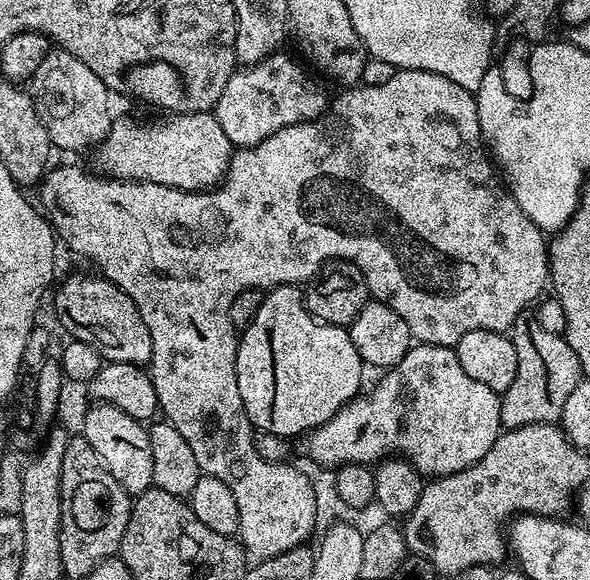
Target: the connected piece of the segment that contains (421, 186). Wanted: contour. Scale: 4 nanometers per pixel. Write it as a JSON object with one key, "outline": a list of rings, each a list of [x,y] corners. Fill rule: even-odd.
{"outline":[[[403,68],[401,70],[394,70],[389,73],[391,76],[387,80],[382,80],[379,84],[366,84],[361,86],[347,87],[344,92],[340,93],[338,97],[329,101],[325,112],[316,120],[305,120],[299,124],[289,124],[280,130],[276,130],[276,134],[272,134],[268,138],[264,138],[264,142],[254,144],[251,148],[238,148],[237,151],[231,155],[230,169],[226,172],[226,177],[222,179],[222,183],[201,192],[185,192],[179,188],[172,186],[160,186],[159,184],[151,184],[149,180],[115,180],[107,178],[101,174],[93,174],[89,176],[82,168],[77,168],[74,164],[62,164],[59,168],[51,167],[46,175],[42,177],[40,183],[37,185],[36,191],[38,196],[42,199],[40,203],[41,211],[44,213],[47,220],[50,222],[51,228],[54,229],[57,239],[62,240],[75,252],[78,256],[87,256],[92,263],[95,264],[97,271],[106,279],[111,280],[113,284],[118,285],[124,290],[124,294],[128,294],[128,298],[132,298],[132,302],[136,306],[136,310],[140,310],[140,318],[144,318],[144,326],[148,326],[148,334],[152,342],[152,354],[150,355],[150,362],[148,371],[152,382],[156,386],[156,398],[158,399],[158,406],[163,416],[169,423],[176,426],[176,430],[180,430],[180,434],[188,442],[188,446],[192,450],[192,454],[198,463],[198,469],[205,475],[212,478],[220,478],[220,482],[224,482],[224,486],[228,486],[228,490],[232,490],[232,498],[236,498],[236,506],[240,510],[240,522],[238,523],[238,536],[240,543],[247,553],[254,558],[265,558],[267,556],[279,556],[293,548],[301,548],[307,543],[306,540],[314,532],[314,523],[318,520],[318,496],[314,493],[314,484],[301,472],[298,468],[290,468],[289,463],[284,464],[269,464],[264,462],[264,458],[260,458],[260,454],[256,454],[256,446],[254,445],[255,429],[250,423],[248,414],[244,410],[244,402],[240,398],[240,386],[236,386],[236,351],[228,350],[226,352],[226,332],[228,333],[228,317],[230,314],[230,307],[232,306],[232,298],[236,298],[236,294],[240,294],[240,290],[248,290],[249,288],[261,288],[269,290],[271,288],[278,288],[281,284],[293,284],[295,286],[305,285],[314,275],[318,269],[328,260],[347,260],[352,262],[364,274],[364,278],[370,287],[371,297],[379,300],[384,306],[388,306],[392,310],[396,310],[396,314],[400,314],[400,318],[404,318],[404,322],[408,326],[411,337],[419,344],[439,344],[445,348],[456,345],[460,342],[460,338],[464,338],[464,334],[468,334],[472,330],[492,330],[493,332],[509,333],[513,329],[514,323],[518,316],[523,315],[527,311],[526,308],[530,303],[533,305],[535,301],[543,295],[542,291],[547,291],[548,281],[550,278],[550,254],[548,251],[548,240],[541,228],[537,228],[535,224],[528,218],[528,214],[524,214],[524,210],[520,210],[520,206],[515,202],[513,196],[510,195],[507,185],[500,179],[499,173],[496,171],[495,165],[492,163],[491,157],[488,155],[488,149],[482,138],[482,131],[480,130],[480,118],[478,117],[478,102],[475,93],[464,90],[464,86],[456,86],[456,82],[452,82],[452,78],[444,78],[435,72],[428,70],[412,70],[411,68]]]}

